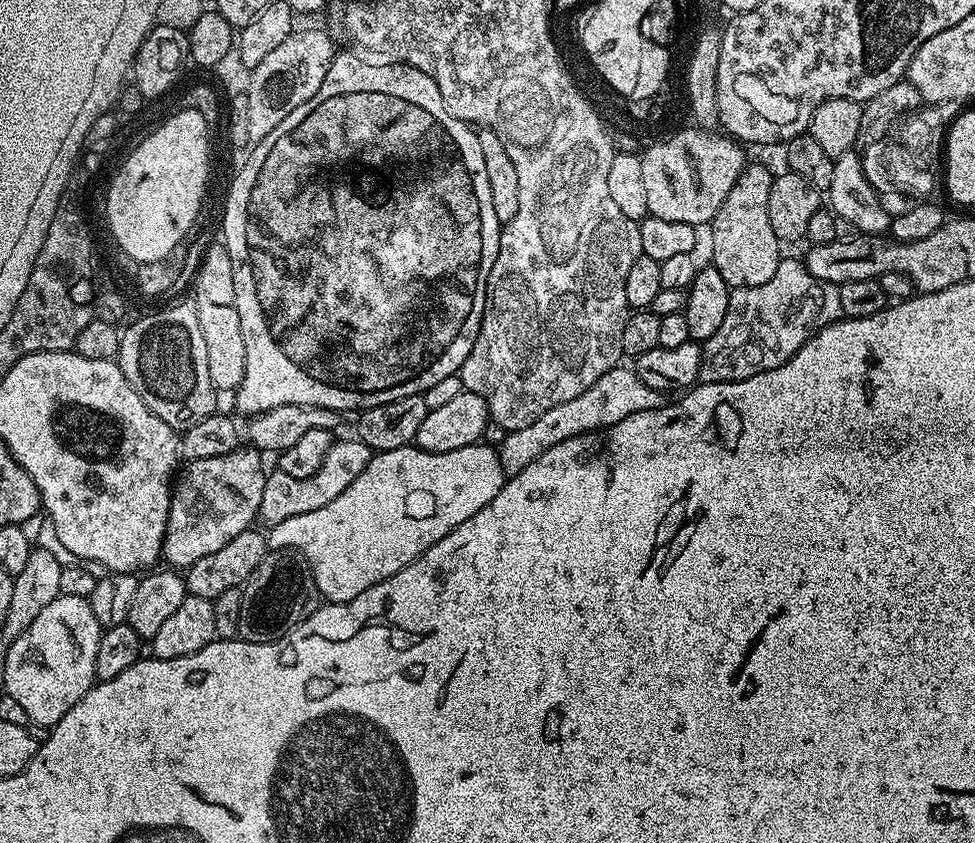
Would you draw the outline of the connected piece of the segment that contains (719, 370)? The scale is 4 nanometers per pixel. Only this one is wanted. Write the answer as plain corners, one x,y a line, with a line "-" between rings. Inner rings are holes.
758,286
733,288
730,291
730,306
726,306
726,318
722,326
708,340
703,341
704,357
700,363
702,384
738,382
759,372
774,370
798,354
800,347
818,330
808,328
808,332
752,332
752,292

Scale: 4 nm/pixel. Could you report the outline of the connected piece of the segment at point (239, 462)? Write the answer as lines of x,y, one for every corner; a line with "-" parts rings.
247,451
193,460
187,465
184,477
175,481
162,553
173,569
187,570
198,558
206,558
206,554
214,554
214,550
226,546
234,534
253,527
262,506
266,467
260,461
259,451

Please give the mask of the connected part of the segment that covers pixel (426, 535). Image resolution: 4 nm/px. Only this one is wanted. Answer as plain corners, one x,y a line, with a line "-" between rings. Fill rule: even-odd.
477,442
470,446
462,446
462,450
450,450
449,452
427,452
415,446
389,452
377,452
366,466
366,470
362,470
362,474
358,474
358,478
354,478
354,482
350,482
350,486
346,486
346,490
342,490
342,494
338,494
338,498
334,498
334,502
326,502
326,506
321,506
318,510
310,510
306,514
294,514
294,518
286,518
286,522
271,525
266,532
268,546
269,549
293,548
300,551
313,572
314,582
317,584
317,590
321,597
329,604
345,604
358,598
358,594
362,594
362,590
370,590
370,586
378,586
378,582
398,574
398,570
402,570
402,566
410,566
410,562
414,562
414,558
418,558
426,550
430,550
430,546
434,546
434,542
446,538
446,534
450,534
450,530
462,526
462,522
466,522
466,518
474,518
474,514
478,514
478,510
482,510
482,506
489,504
498,494
498,490
502,490
505,479
500,453
493,445
491,448
488,442

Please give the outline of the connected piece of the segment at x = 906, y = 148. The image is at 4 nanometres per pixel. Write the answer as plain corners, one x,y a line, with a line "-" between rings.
920,96
915,104
911,104
911,107
904,108
898,118
892,119
884,132
876,136
876,140
857,140
857,142
864,142
863,146
858,148
863,173
866,174
867,181
874,186
877,192
900,192
910,195
915,200
924,200
932,196
934,189
939,189
942,176
941,156
946,142
946,120
940,117
940,112
939,107
927,103

